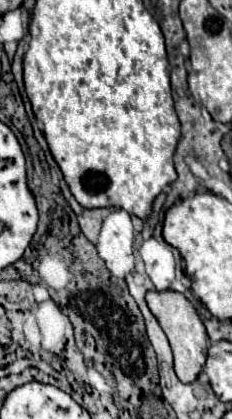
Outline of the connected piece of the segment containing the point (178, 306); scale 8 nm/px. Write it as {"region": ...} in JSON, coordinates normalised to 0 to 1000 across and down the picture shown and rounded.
{"region":[[[711,692],[711,697],[642,697],[634,702],[634,726],[642,740],[659,745],[659,754],[677,759],[677,768],[694,773],[703,792],[728,807],[728,821],[746,831],[746,850],[754,850],[754,893],[789,916],[815,916],[832,907],[849,907],[858,888],[884,874],[884,854],[892,854],[892,826],[901,826],[901,807],[884,792],[884,778],[849,749],[849,740],[832,735],[832,726],[772,697],[746,692]]]}

